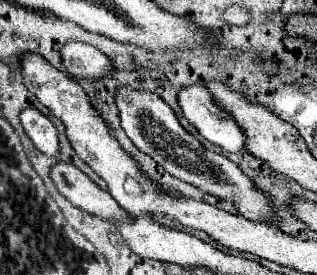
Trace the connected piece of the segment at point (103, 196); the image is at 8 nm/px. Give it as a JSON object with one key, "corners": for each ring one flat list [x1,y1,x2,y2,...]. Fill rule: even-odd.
{"corners":[[56,162,50,168,50,178,56,184,58,192,68,198,78,208,100,216,104,220,126,220,126,212,120,204,102,188,98,188,82,170,72,162]]}

